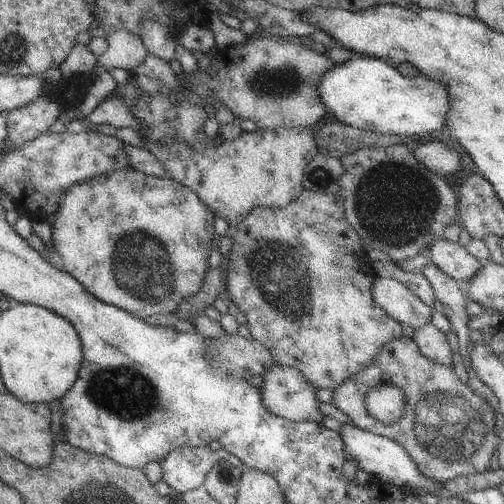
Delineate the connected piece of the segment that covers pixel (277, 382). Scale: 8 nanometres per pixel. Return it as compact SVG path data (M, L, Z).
M272 364L266 368L264 374L258 374L262 384L257 388L260 392L260 402L266 407L268 412L273 412L276 416L284 417L293 421L318 421L322 422L324 414L320 411L320 401L315 386L310 386L304 376L297 368L290 368L284 365Z

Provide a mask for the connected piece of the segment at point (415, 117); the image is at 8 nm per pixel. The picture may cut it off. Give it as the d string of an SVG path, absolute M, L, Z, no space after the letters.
M360 56L335 64L334 68L330 68L320 78L316 88L317 94L320 94L320 102L328 108L327 120L342 122L358 130L376 131L383 135L419 136L442 130L447 126L446 114L452 108L448 84L440 80L430 80L430 76L419 75L416 78L410 78L410 76L406 78L388 62L378 59L368 60Z

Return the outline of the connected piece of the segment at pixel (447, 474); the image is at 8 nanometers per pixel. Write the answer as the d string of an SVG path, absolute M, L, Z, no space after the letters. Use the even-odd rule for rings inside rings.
M403 336L387 342L370 366L344 380L333 391L332 404L358 428L400 444L416 462L421 474L434 482L444 483L459 476L484 474L490 470L492 454L503 441L494 432L492 406L478 396L477 391L463 384L452 368L440 366L438 362L422 356L416 342ZM384 374L389 377L390 383L404 390L406 398L404 416L396 420L396 424L382 424L372 418L364 404L368 390L380 388L385 383L382 380Z

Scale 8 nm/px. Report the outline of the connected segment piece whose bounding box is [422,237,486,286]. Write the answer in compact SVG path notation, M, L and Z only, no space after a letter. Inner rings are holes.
M443 237L432 242L422 253L436 268L440 268L444 274L451 276L463 286L486 265L485 262L474 258L464 245Z

